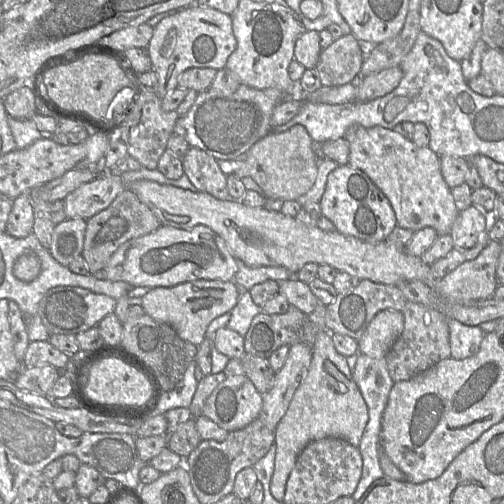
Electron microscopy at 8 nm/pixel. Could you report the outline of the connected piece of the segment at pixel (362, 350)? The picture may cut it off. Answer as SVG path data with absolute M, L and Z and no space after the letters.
M383 310L375 315L358 341L358 353L379 359L385 357L404 328L404 316L397 310Z

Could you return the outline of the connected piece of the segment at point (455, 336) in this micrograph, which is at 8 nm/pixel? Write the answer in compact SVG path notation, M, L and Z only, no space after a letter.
M447 319L450 357L463 360L474 356L480 348L485 332L479 326L467 326L456 319Z

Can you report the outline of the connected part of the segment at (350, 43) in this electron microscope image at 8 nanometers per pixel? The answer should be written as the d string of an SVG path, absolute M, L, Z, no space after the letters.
M352 33L322 49L316 65L322 87L338 87L356 81L366 54L367 45Z

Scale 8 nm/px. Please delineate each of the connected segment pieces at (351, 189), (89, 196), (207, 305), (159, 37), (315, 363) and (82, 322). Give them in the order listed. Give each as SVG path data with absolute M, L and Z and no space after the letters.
M350 164L339 165L329 173L319 206L322 215L334 224L337 231L364 242L385 241L397 226L394 210L383 192L366 173Z
M104 171L65 197L66 217L89 219L106 209L123 190L121 175Z
M195 280L173 287L153 287L142 296L141 306L154 320L170 325L185 341L199 346L212 320L230 312L241 296L233 281Z
M189 6L180 10L171 10L176 11L174 14L163 18L160 22L157 23L157 25L154 27L154 34L153 37L147 47L148 49L148 55L151 59L152 63L152 70L156 72L158 77L158 89L157 89L157 95L160 98L163 98L167 94L171 93L178 87L178 78L179 76L188 68L192 67L200 67L200 68L213 68L216 70L222 69L226 67L226 63L228 61L229 56L234 52L237 46L237 41L235 39L235 36L233 34L232 30L232 18L231 15L225 14L217 9L210 8L208 6Z
M318 328L311 349L309 370L274 431L276 455L270 491L280 503L284 502L286 483L298 456L309 443L325 438L339 438L358 447L369 420L368 407L353 380L346 358L337 352L331 333L326 328Z
M57 286L44 294L39 302L37 314L51 335L76 335L97 326L105 316L113 313L116 302L110 296L94 293L85 288Z

